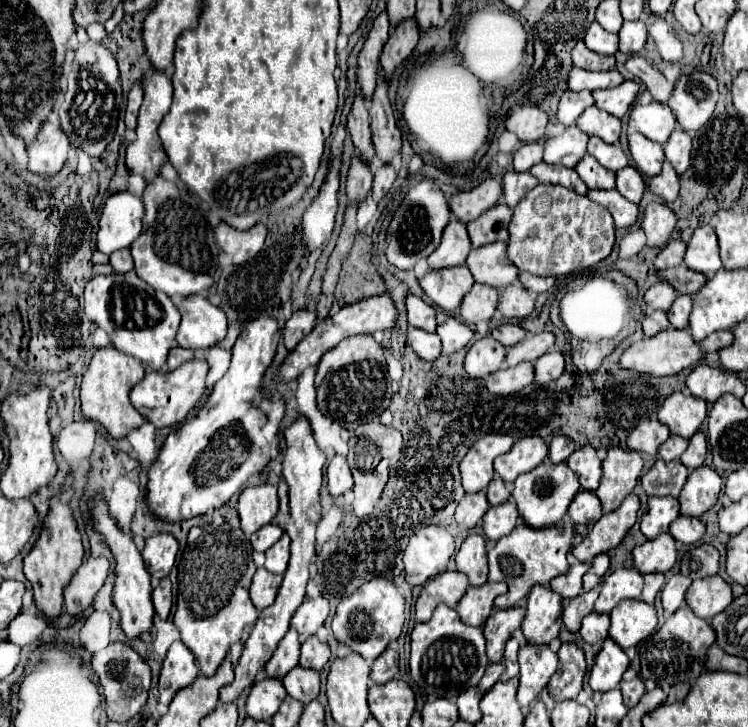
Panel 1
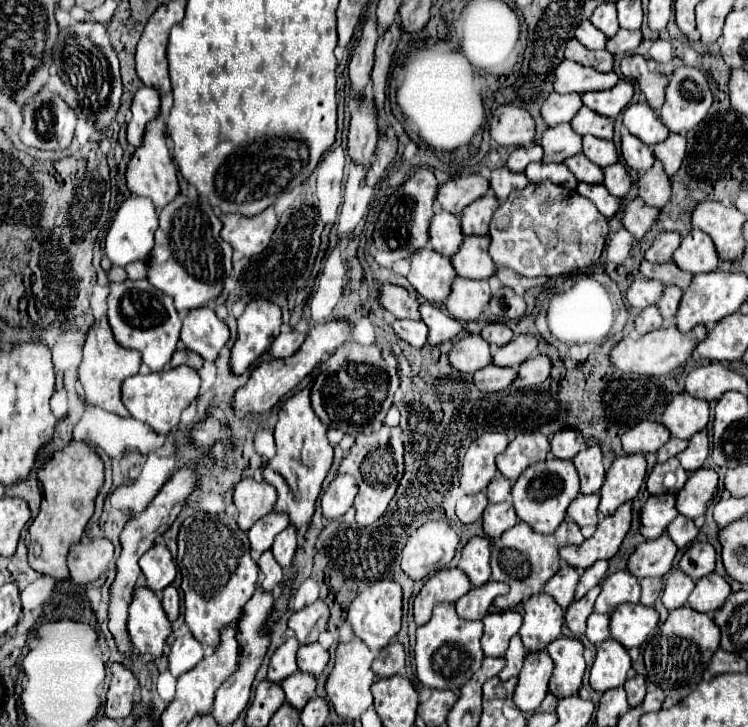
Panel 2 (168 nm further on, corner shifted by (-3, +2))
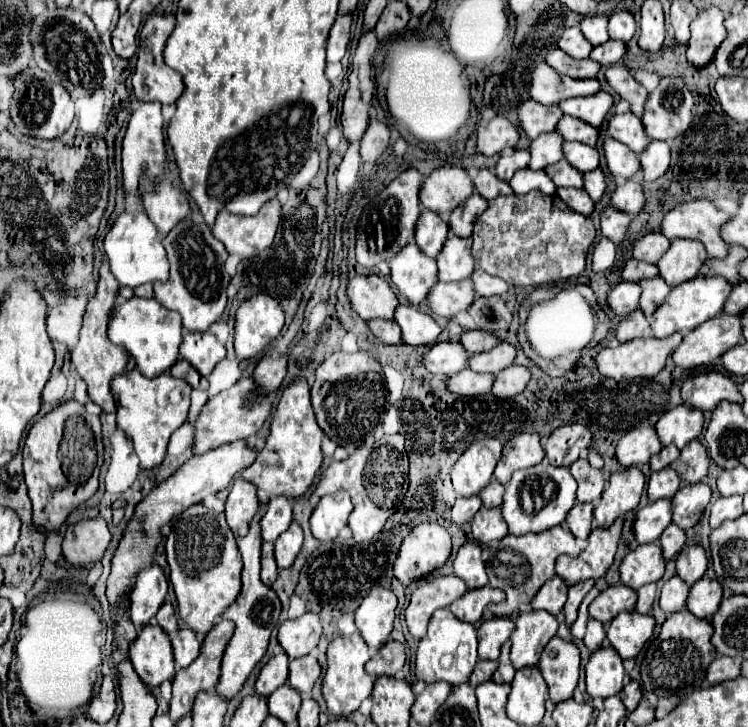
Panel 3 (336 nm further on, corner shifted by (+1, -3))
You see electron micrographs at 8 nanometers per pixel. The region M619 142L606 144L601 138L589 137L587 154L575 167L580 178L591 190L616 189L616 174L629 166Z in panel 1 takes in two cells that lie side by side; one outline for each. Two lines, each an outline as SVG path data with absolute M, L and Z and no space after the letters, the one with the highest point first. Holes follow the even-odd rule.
M591 136L588 141L587 154L591 154L601 166L614 173L629 166L629 160L619 142L606 144L601 138Z
M586 154L575 167L580 178L584 179L591 190L616 189L616 174L601 166L591 154Z

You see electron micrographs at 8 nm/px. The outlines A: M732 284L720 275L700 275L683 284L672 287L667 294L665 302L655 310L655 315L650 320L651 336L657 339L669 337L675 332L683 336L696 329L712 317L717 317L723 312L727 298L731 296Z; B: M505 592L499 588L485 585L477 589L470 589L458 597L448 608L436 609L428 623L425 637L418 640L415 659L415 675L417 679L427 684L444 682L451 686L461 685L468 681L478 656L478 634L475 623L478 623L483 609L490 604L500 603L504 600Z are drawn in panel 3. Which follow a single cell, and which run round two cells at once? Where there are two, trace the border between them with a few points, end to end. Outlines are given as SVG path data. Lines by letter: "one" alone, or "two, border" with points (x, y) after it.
A: one
B: two, border (448, 607), (458, 618), (473, 624)

